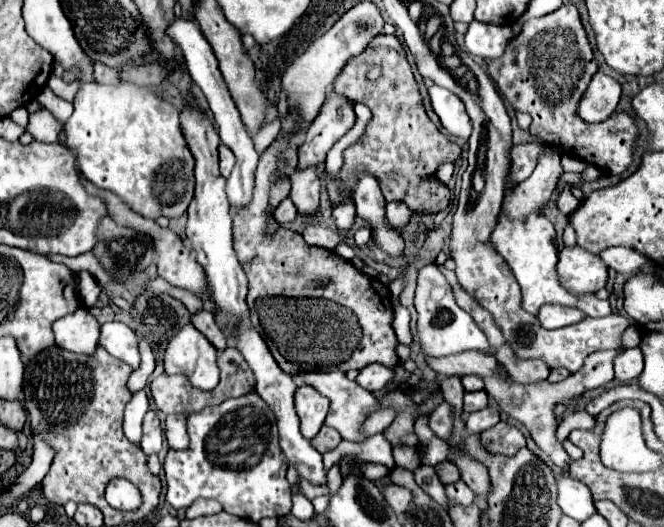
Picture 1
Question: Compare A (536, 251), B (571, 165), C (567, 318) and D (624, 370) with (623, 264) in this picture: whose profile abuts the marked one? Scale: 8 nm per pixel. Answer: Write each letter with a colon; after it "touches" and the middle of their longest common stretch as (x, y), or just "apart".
A: apart
B: apart
C: apart
D: apart

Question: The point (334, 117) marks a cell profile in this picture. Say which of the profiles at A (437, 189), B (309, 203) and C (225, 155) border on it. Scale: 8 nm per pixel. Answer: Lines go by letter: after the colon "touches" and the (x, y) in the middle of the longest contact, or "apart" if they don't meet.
A: touches (343, 96)
B: touches (308, 167)
C: apart

